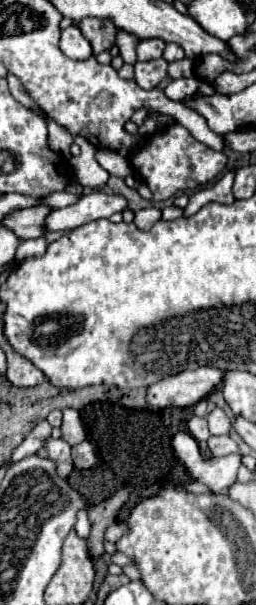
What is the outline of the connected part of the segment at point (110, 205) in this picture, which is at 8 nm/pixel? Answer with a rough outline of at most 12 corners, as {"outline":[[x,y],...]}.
{"outline":[[101,191],[51,209],[45,231],[71,231],[127,207]]}

